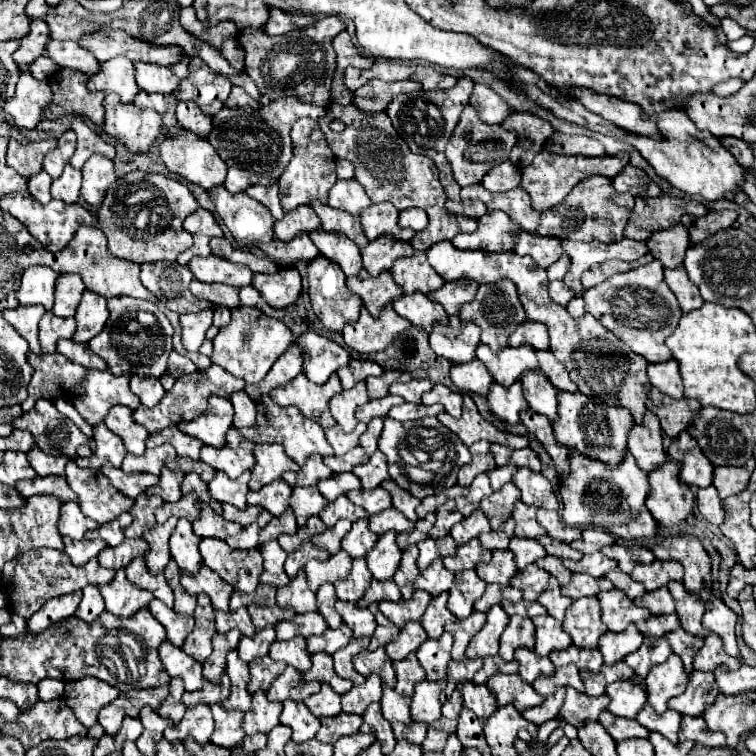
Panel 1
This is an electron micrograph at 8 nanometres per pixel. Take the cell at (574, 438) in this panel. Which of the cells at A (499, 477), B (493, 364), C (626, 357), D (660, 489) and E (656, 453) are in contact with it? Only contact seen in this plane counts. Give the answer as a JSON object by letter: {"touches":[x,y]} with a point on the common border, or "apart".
{"A":"apart","B":"apart","C":{"touches":[608,404]},"D":"apart","E":{"touches":[627,436]}}

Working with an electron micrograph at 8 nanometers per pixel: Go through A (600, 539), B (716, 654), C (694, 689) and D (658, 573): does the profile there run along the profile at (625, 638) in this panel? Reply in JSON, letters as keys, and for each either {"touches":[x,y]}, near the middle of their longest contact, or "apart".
{"A":"apart","B":"apart","C":"apart","D":"apart"}

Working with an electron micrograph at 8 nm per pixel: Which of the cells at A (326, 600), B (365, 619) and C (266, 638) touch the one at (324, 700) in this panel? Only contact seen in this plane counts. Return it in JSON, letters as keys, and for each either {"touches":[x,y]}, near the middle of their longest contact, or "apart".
{"A":"apart","B":"apart","C":"apart"}

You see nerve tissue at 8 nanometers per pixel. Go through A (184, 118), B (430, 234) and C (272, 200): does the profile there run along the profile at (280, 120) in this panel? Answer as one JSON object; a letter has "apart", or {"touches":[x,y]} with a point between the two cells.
{"A":{"touches":[211,126]},"B":{"touches":[326,114]},"C":{"touches":[259,184]}}

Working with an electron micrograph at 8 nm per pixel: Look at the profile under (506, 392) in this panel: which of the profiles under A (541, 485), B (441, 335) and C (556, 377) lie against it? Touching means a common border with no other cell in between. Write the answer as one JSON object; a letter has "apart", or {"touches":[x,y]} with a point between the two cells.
{"A":"apart","B":"apart","C":"apart"}

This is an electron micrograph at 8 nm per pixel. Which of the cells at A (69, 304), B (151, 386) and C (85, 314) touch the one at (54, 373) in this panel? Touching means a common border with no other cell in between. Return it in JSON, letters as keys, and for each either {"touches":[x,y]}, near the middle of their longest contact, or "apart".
{"A":"apart","B":"apart","C":"apart"}

